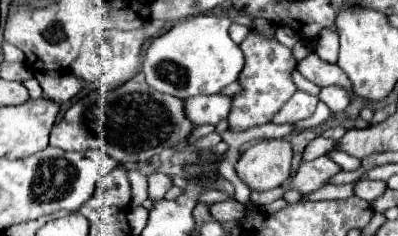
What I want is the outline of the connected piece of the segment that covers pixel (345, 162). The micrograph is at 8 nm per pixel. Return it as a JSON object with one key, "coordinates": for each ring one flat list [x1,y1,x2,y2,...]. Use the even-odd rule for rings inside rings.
{"coordinates":[[334,151,334,153,328,153,330,157,332,157,332,160,337,163,342,170,345,171,353,171,358,169,361,166,361,160,358,158,355,158,346,152,343,151]]}

